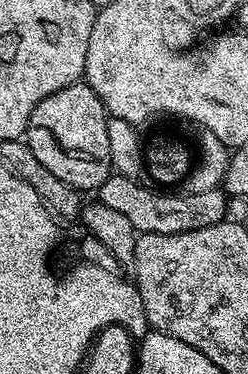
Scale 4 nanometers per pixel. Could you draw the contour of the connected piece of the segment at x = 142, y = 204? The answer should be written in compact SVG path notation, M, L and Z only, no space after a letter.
M116 173L110 174L99 189L99 202L123 213L123 217L127 217L127 221L131 221L131 225L139 233L191 233L195 229L207 229L216 223L226 222L225 210L228 209L230 200L224 190L210 189L207 193L168 195L165 192L168 190L158 189L153 185L145 186L144 182L129 180Z

